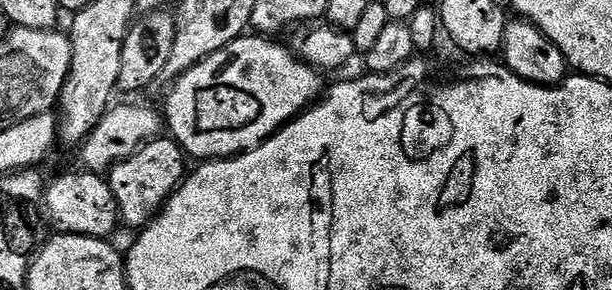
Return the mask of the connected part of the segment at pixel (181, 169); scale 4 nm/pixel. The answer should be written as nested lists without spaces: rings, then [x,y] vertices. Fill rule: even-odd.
[[[158,137],[150,139],[140,151],[124,159],[122,163],[113,164],[107,172],[107,178],[117,202],[120,222],[134,229],[146,227],[173,196],[173,192],[181,186],[181,180],[187,174],[185,162],[187,156],[176,139]]]

